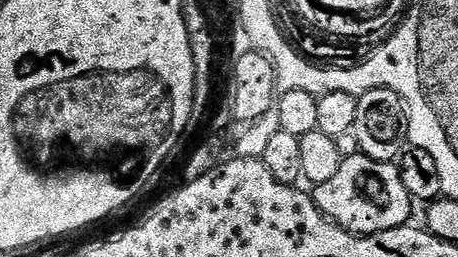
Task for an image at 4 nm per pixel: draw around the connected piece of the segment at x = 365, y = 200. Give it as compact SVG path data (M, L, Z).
M362 153L354 154L344 158L332 179L314 184L313 198L319 212L356 237L408 226L413 200L401 182L398 166L394 162L373 161L373 157Z

